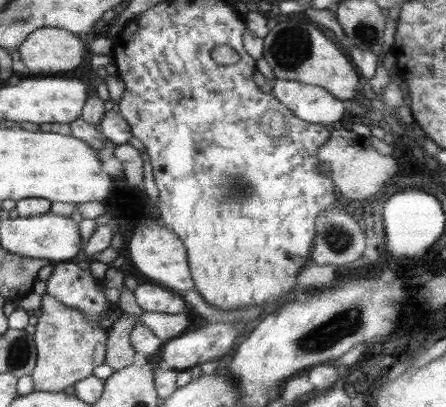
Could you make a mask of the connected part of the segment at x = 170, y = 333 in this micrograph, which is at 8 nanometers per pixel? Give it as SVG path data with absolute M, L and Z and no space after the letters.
M143 312L141 324L150 329L161 341L179 337L189 328L185 313L169 314L162 312Z

